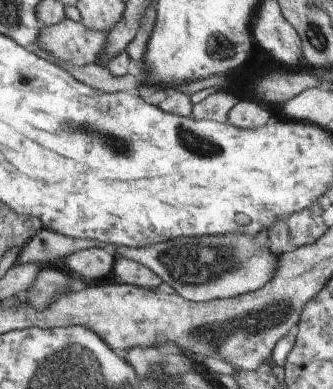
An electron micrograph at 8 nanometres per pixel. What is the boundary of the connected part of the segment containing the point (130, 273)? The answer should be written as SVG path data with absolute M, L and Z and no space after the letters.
M115 256L111 273L117 284L133 285L150 291L161 283L160 278L152 270L137 261L123 259L121 256Z

